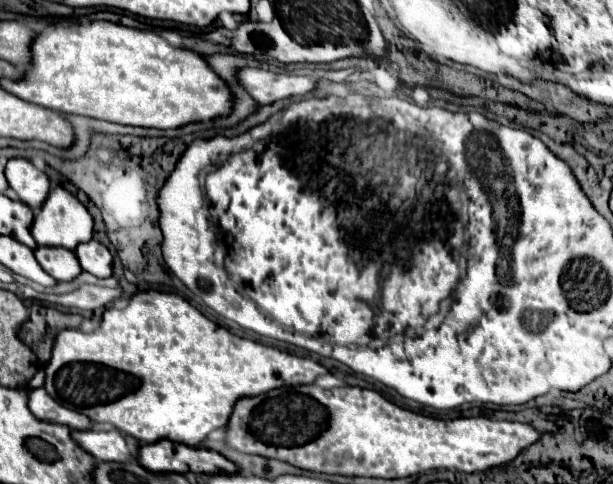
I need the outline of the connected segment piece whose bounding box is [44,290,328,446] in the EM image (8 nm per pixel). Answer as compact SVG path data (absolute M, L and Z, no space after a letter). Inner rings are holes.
M148 290L134 294L124 310L106 310L100 328L92 334L62 330L56 338L50 364L46 364L44 388L64 408L82 412L92 422L110 422L120 432L144 444L172 440L186 446L200 446L212 430L228 424L232 408L240 398L258 396L286 384L312 384L320 374L328 374L328 370L310 358L234 336L208 320L182 296Z

